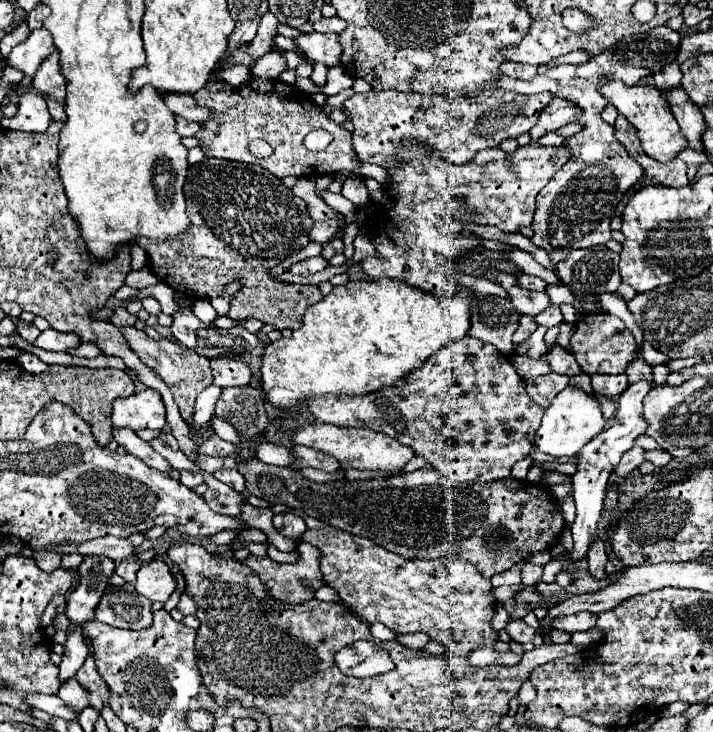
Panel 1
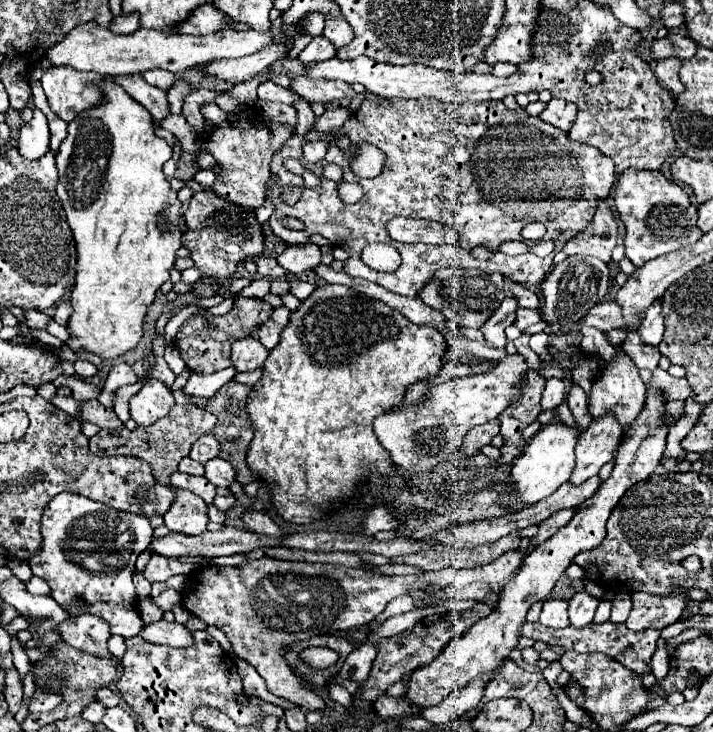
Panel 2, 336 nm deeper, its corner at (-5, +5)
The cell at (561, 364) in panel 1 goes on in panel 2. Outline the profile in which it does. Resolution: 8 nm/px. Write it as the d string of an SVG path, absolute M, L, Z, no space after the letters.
M578 384L570 386L568 408L570 408L570 412L572 412L574 420L576 420L576 432L586 430L590 426L590 422L592 422L592 416L590 416L588 406L586 406L586 394Z

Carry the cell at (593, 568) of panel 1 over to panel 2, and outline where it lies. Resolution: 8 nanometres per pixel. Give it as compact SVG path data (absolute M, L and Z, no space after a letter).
M584 590L576 592L576 594L572 596L570 608L568 608L570 626L582 628L582 626L590 624L592 618L594 618L594 612L596 612L596 608L598 608L598 604L600 604L600 600L594 598L594 596L590 596L588 592L584 592Z

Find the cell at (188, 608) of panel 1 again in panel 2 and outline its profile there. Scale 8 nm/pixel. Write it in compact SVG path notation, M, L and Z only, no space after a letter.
M562 510L550 516L550 520L544 520L540 524L538 536L530 540L524 552L510 550L494 562L470 570L446 568L438 572L422 572L416 576L380 576L370 570L356 570L332 564L286 562L268 556L262 556L238 568L206 564L188 574L182 590L182 606L208 626L218 626L228 636L234 652L242 660L250 662L266 680L266 686L272 694L286 698L306 710L326 710L324 700L312 690L300 686L298 678L286 666L284 654L294 642L368 624L386 608L390 600L404 596L414 588L424 590L428 586L464 586L476 580L488 584L494 590L502 590L502 586L520 568L524 556L548 538L552 538L562 526L566 526L574 512L576 510Z

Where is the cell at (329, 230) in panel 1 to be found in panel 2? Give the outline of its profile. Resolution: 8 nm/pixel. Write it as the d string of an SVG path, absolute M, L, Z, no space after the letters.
M314 244L290 246L278 258L278 264L290 274L302 274L320 264L320 248Z

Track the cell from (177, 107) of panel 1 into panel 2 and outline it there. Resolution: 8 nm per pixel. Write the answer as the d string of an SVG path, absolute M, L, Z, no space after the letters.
M158 68L150 70L150 72L142 72L142 76L144 76L144 80L148 84L152 84L156 88L162 88L162 90L168 90L174 84L174 80L176 80L176 76L172 72L162 72Z

